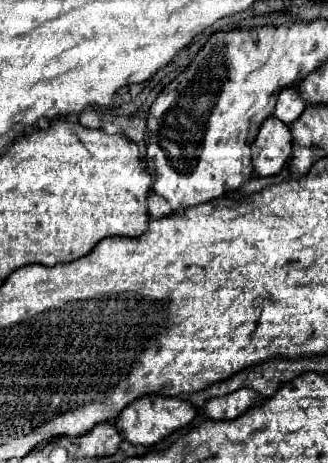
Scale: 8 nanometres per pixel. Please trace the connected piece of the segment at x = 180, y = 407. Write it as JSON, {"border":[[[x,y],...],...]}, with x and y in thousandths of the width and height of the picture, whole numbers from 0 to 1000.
{"border":[[[424,860],[418,868],[399,868],[369,898],[357,903],[351,920],[375,950],[412,959],[412,963],[466,963],[491,955],[497,946],[521,942],[527,933],[564,924],[582,916],[601,898],[601,886],[582,877],[582,868],[552,860]]]}

